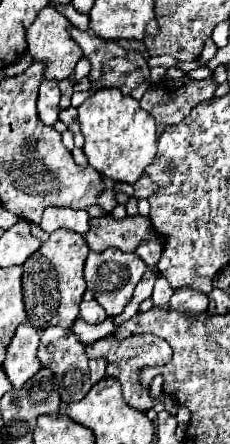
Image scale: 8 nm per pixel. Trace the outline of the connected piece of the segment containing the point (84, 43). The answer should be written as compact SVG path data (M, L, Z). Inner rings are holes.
M69 26L69 36L79 44L83 56L91 62L89 80L93 82L93 88L117 88L121 90L121 94L141 100L141 96L149 88L149 64L139 50L125 50L117 42L105 42L103 38L79 30L77 26Z

